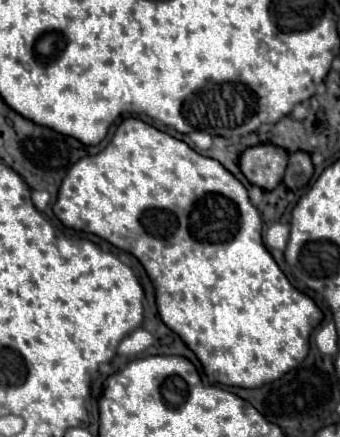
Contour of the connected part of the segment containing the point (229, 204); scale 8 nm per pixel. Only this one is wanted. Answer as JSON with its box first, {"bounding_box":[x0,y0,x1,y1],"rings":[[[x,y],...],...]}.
{"bounding_box":[53,117,323,387],"rings":[[[129,117],[123,119],[113,135],[113,139],[109,141],[109,145],[97,153],[97,155],[89,155],[79,159],[71,171],[65,175],[61,187],[59,187],[59,197],[53,205],[53,213],[57,215],[57,219],[71,229],[81,229],[93,235],[99,235],[101,239],[107,239],[109,243],[113,243],[115,247],[133,253],[145,267],[145,271],[149,273],[155,291],[157,291],[157,309],[159,315],[163,319],[163,323],[167,327],[171,327],[185,343],[189,349],[193,349],[193,353],[197,355],[197,359],[201,361],[205,375],[221,385],[233,385],[233,387],[261,387],[265,383],[271,383],[279,377],[283,377],[287,371],[295,369],[309,353],[309,335],[311,331],[321,323],[323,313],[321,309],[315,305],[315,301],[311,297],[307,297],[305,293],[299,293],[289,279],[285,277],[285,273],[279,269],[279,265],[275,263],[273,255],[265,249],[263,239],[261,239],[261,215],[257,211],[257,207],[249,201],[247,189],[243,187],[243,183],[233,177],[219,161],[211,159],[211,157],[203,157],[197,151],[193,151],[185,141],[179,141],[159,129],[155,129],[153,125]]]}

